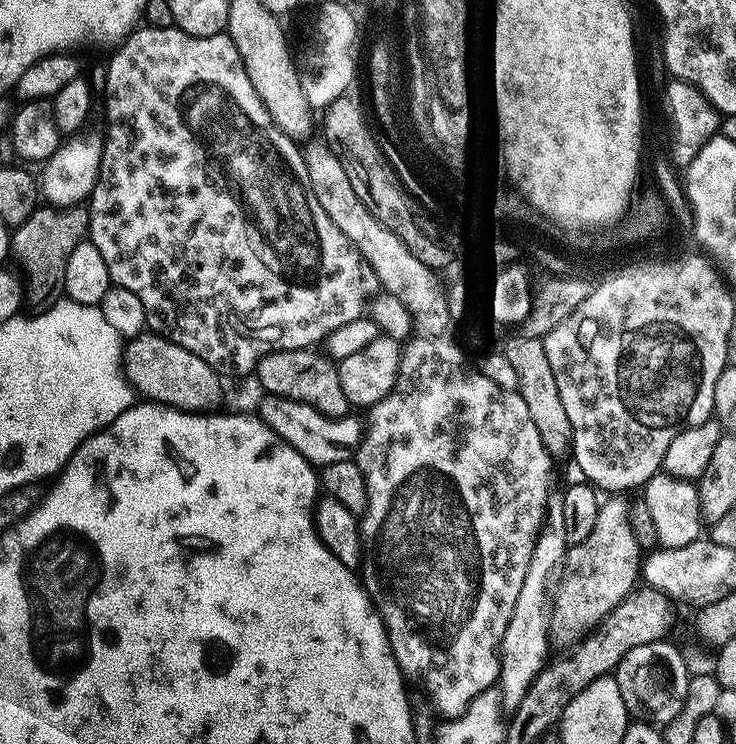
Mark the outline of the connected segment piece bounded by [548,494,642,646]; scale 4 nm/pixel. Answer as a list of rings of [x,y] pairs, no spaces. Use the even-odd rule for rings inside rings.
[[[609,495],[601,503],[598,510],[598,522],[590,532],[590,538],[571,545],[568,557],[564,559],[564,574],[556,585],[552,602],[552,614],[548,625],[548,635],[551,643],[571,646],[584,639],[588,633],[593,632],[608,615],[637,587],[642,576],[642,549],[631,529],[630,504],[623,495]]]

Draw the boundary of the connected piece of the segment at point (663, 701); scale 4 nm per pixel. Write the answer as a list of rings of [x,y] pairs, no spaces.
[[[662,639],[634,646],[614,670],[618,690],[622,690],[622,702],[626,702],[626,710],[633,721],[663,726],[682,714],[682,706],[688,697],[690,671],[683,654],[668,643],[667,639]]]

